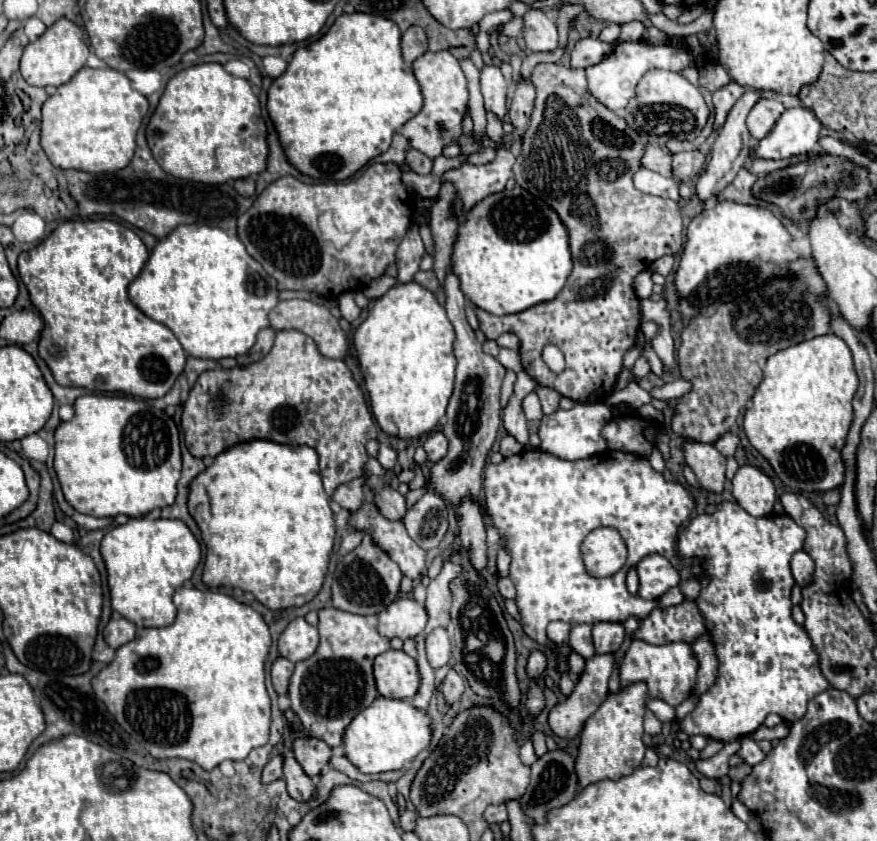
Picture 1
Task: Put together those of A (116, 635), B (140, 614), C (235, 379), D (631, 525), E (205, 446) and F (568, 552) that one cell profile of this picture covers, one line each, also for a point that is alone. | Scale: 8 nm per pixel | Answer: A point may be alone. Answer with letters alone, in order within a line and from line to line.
A
B
C E
D F

